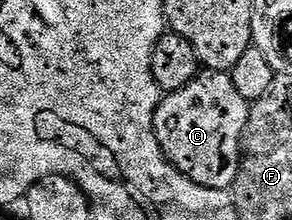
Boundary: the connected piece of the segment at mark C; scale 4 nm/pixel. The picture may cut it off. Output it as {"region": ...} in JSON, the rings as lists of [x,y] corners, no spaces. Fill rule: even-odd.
{"region":[[[194,80],[180,90],[165,93],[164,98],[150,114],[150,134],[165,162],[170,163],[179,174],[185,174],[190,181],[211,190],[227,191],[236,178],[237,164],[233,160],[233,146],[236,145],[237,124],[236,104],[224,95],[223,89],[215,89],[209,80]]]}

